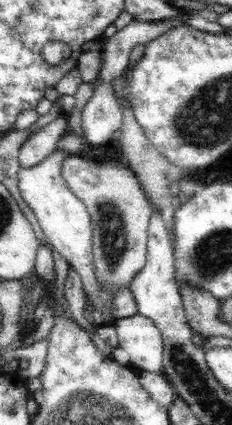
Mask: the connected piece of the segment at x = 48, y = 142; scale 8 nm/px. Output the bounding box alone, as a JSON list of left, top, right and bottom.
[18,114,68,169]

